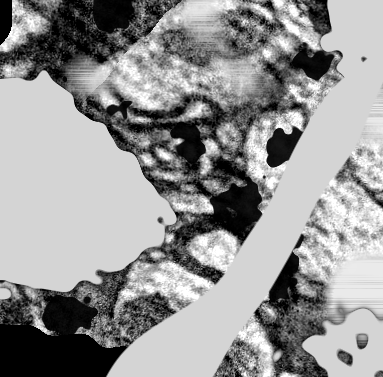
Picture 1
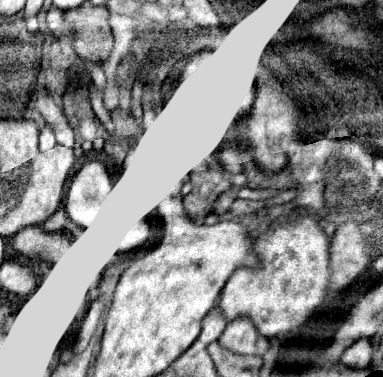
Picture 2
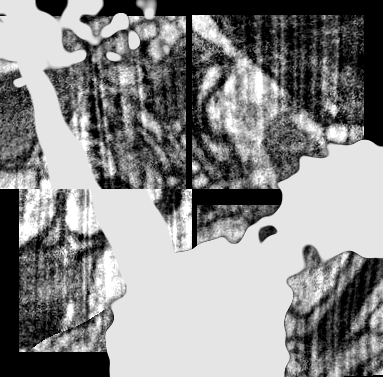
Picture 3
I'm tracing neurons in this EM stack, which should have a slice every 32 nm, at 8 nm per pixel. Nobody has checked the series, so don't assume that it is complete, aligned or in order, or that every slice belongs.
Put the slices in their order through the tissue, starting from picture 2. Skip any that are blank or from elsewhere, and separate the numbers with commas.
2, 3, 1

